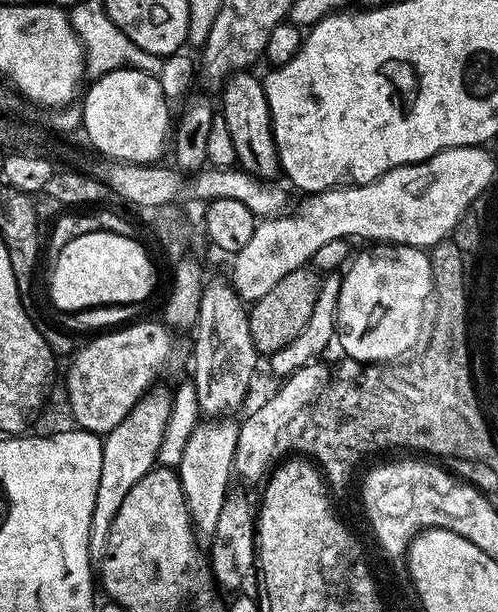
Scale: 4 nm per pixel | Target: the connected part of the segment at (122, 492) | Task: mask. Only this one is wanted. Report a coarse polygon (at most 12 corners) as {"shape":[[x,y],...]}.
{"shape":[[150,388],[104,434],[89,558],[158,464],[173,394]]}

